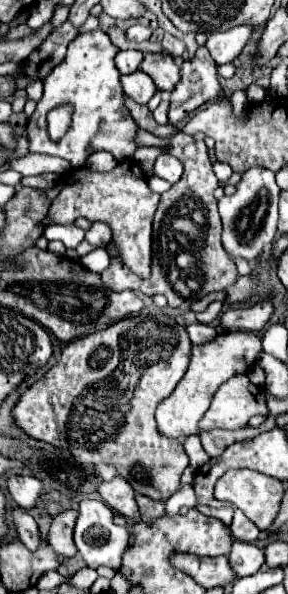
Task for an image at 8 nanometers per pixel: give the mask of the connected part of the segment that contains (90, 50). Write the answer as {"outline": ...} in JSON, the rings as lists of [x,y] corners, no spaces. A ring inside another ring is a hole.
{"outline":[[[93,30],[79,34],[67,48],[65,60],[51,70],[51,74],[43,80],[45,90],[43,98],[39,100],[35,112],[29,116],[27,122],[27,140],[29,140],[29,152],[41,152],[59,156],[63,160],[69,160],[75,168],[85,166],[87,158],[97,150],[107,150],[115,156],[117,162],[131,160],[137,144],[137,122],[129,114],[125,106],[125,94],[119,84],[119,70],[115,68],[115,54],[119,48],[109,40],[109,36],[103,30]],[[59,104],[73,104],[73,124],[69,132],[59,140],[51,142],[47,140],[47,122],[45,116],[49,108],[55,108]]]}

